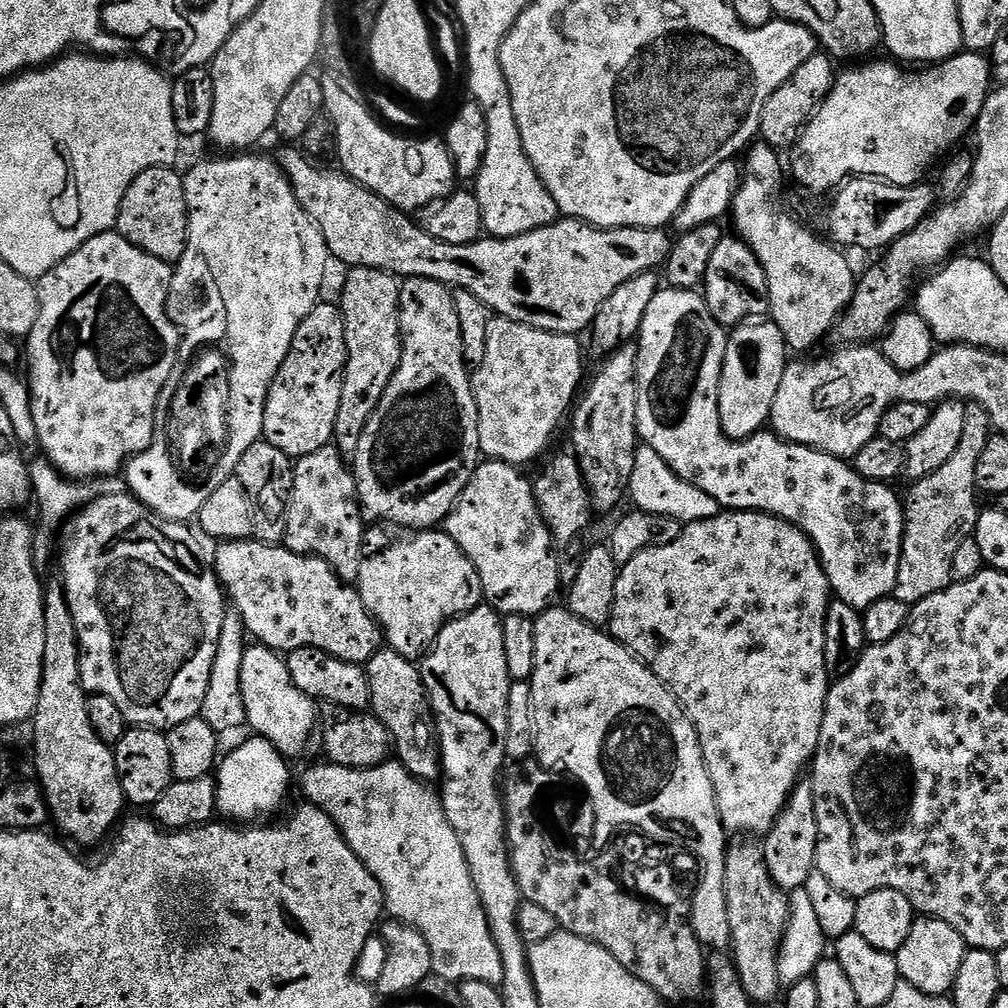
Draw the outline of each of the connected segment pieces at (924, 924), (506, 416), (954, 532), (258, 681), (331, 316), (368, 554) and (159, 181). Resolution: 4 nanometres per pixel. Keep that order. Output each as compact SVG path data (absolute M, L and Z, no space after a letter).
M920 916L913 919L910 934L906 934L906 942L902 942L894 955L903 983L922 990L922 994L948 996L956 985L958 972L962 970L964 956L969 950L962 934L958 934L954 926L949 926L947 922L933 916Z
M496 316L490 322L490 331L486 334L486 358L482 358L482 366L471 373L472 389L474 390L474 402L478 406L478 438L480 439L481 453L487 459L500 460L503 464L513 466L525 466L531 460L536 460L548 448L548 443L556 436L556 431L560 428L560 423L569 419L574 405L578 400L578 393L581 391L580 379L584 376L584 356L580 353L580 344L575 335L566 332L547 332L532 328L529 324L514 322L506 319L505 316Z
M969 403L958 450L954 450L954 455L939 470L934 470L934 474L915 481L908 497L903 497L904 541L894 593L898 602L909 606L917 604L930 598L930 594L938 594L954 583L954 554L964 540L973 539L982 511L981 505L976 505L978 489L974 482L977 472L974 470L986 450L986 442L990 442L993 434L994 429L986 410Z
M252 646L244 658L244 673L240 679L242 702L246 710L246 724L255 735L269 740L285 758L300 756L312 740L312 731L318 728L317 705L312 697L302 694L290 678L287 659L270 648Z
M321 302L316 305L314 310L310 310L310 314L306 314L306 318L298 326L298 330L294 334L294 342L286 354L286 362L282 362L282 366L278 370L278 374L270 386L270 394L266 398L266 410L264 411L263 434L263 439L268 440L270 446L278 446L278 450L282 450L282 454L286 454L293 458L299 458L306 454L314 454L314 450L322 450L333 443L332 435L334 434L334 422L338 418L338 402L342 402L342 382L344 381L344 371L346 370L347 361L346 326L344 325L344 319L342 318L340 309L335 303L327 304L327 302Z
M372 526L365 531L362 566L354 587L379 624L387 647L416 662L451 620L481 607L482 578L474 570L474 562L443 530L404 534L401 540L395 540L380 528L383 527Z
M169 166L151 168L138 174L130 190L126 190L126 198L122 198L115 227L115 231L126 238L126 242L171 265L182 258L188 244L188 207L184 176L176 173L176 170Z

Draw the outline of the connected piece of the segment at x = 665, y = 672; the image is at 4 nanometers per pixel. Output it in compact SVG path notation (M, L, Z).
M722 510L714 518L684 524L678 538L674 538L670 546L642 550L642 554L630 558L630 562L623 564L617 571L610 635L623 648L627 648L637 660L641 660L666 685L696 728L706 762L706 770L714 786L721 824L728 834L745 832L748 835L745 837L760 838L769 832L776 819L779 818L781 810L788 805L793 790L800 783L806 769L816 756L830 687L830 677L826 666L824 623L832 595L833 591L828 584L826 570L822 566L820 555L816 553L810 537L801 528L796 528L790 522L779 520L778 517L765 512Z

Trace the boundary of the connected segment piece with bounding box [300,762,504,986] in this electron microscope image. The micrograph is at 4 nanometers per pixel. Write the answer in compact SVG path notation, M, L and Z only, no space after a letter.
M321 762L305 770L300 788L304 791L303 799L332 819L350 850L354 850L366 870L374 874L384 891L387 915L408 924L418 930L422 938L426 938L435 975L470 984L503 985L500 951L498 946L494 946L494 938L486 922L486 910L474 886L474 878L470 878L470 866L466 862L466 854L462 854L462 842L458 842L458 834L454 834L454 826L450 826L446 818L439 795L433 789L431 792L425 781L414 778L410 770L398 762L373 768L347 768Z

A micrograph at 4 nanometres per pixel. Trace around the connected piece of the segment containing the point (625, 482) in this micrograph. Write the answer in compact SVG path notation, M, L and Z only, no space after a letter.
M629 342L616 349L603 361L592 382L579 397L570 416L571 451L580 463L593 509L597 513L612 512L629 495L630 478L634 474L634 458L638 447L638 358L637 345Z

